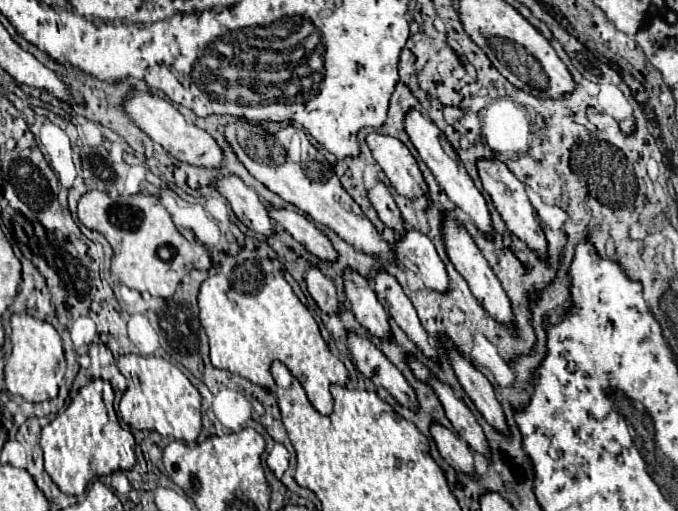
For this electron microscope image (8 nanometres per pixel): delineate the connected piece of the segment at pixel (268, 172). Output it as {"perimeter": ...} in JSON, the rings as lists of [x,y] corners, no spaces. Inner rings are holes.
{"perimeter":[[[231,122],[225,126],[223,136],[239,162],[249,170],[253,178],[263,182],[271,192],[279,194],[283,200],[297,206],[301,212],[309,214],[315,222],[335,230],[345,242],[353,244],[357,250],[377,254],[381,260],[393,260],[391,246],[379,238],[375,226],[367,220],[361,208],[353,202],[347,190],[341,186],[337,174],[331,170],[329,160],[307,140],[305,132],[297,130],[293,124],[283,126],[279,132],[269,134],[259,124],[251,122]],[[301,136],[301,154],[293,152],[297,138]]]}

